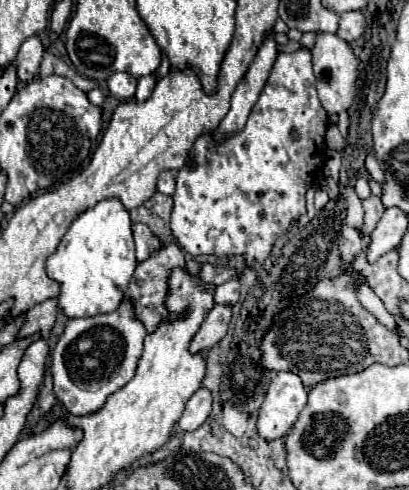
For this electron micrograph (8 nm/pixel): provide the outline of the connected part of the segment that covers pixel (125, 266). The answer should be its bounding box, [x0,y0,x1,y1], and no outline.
[46,199,136,317]

